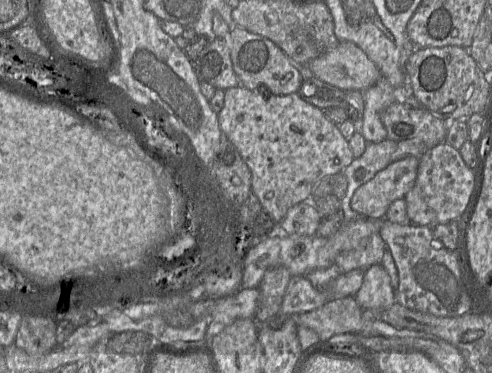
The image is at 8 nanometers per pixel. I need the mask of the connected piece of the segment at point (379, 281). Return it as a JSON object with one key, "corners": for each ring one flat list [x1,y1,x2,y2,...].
{"corners":[[382,264,365,270,362,285,354,298,363,309,383,309,396,303,390,277]]}

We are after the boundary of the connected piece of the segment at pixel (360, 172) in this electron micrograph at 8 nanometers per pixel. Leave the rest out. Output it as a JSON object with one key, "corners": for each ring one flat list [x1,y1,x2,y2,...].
{"corners":[[385,139,379,143,367,141,365,152,346,167,341,173,348,181,348,188,345,196,340,200,345,222,365,217,351,207,351,200,356,190,370,181,374,176,385,169,392,162,392,154,397,148,396,141]]}

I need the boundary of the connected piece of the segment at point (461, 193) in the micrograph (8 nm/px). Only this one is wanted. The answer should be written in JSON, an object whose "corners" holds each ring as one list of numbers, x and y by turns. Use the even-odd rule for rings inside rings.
{"corners":[[443,142,430,148,420,159,416,187,435,214,435,223,456,221,465,212,473,193,476,172,469,168,459,150]]}

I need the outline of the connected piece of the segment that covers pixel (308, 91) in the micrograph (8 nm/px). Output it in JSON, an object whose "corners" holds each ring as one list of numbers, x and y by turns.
{"corners":[[314,76,303,80,297,93,304,101,321,110,330,108,344,108,347,110,350,105,346,99,345,91]]}

